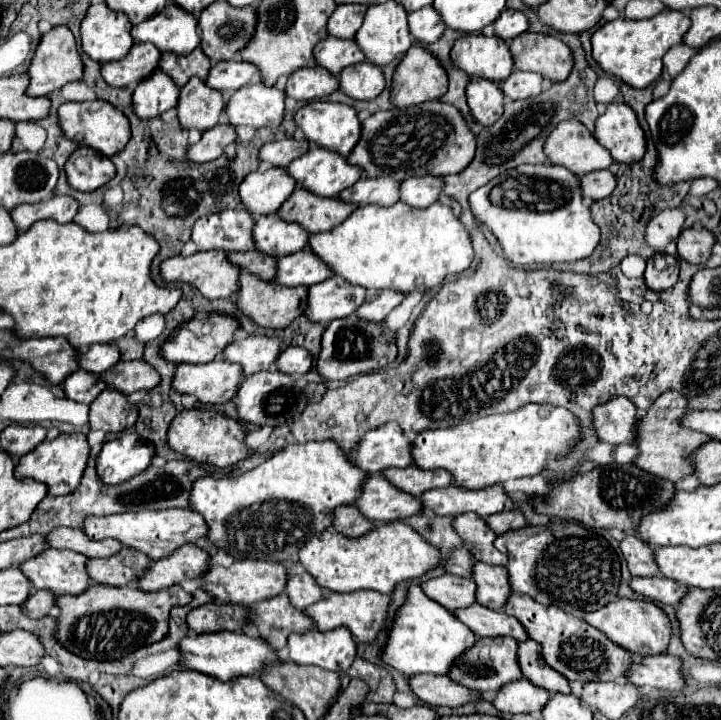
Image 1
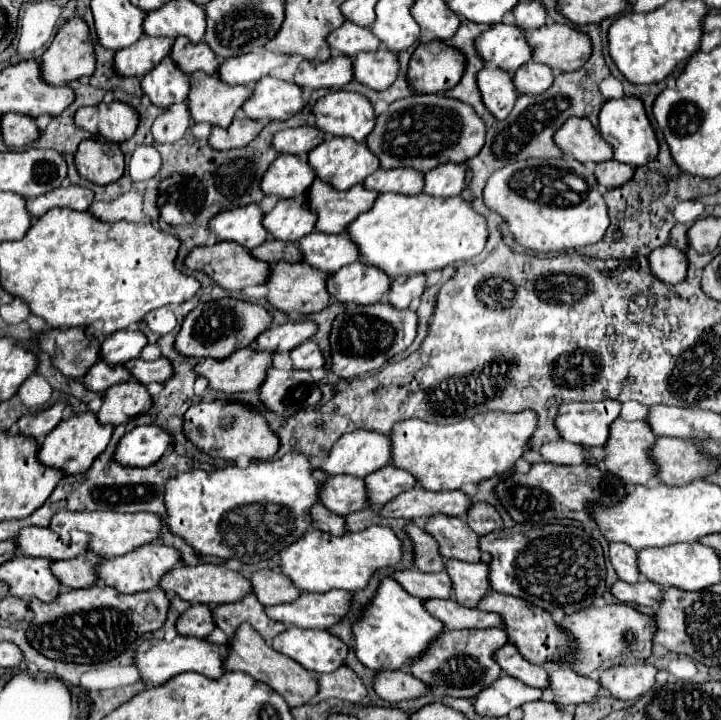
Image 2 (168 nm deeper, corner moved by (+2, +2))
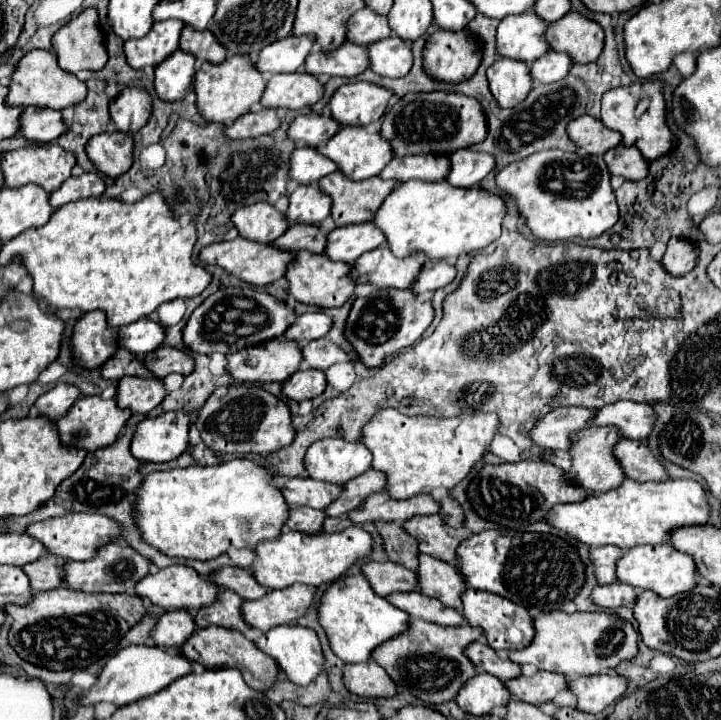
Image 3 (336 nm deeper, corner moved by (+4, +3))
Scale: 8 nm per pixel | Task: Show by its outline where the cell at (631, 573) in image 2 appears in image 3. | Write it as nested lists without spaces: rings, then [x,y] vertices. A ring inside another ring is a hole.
[[[598,547],[598,549],[592,549],[590,551],[590,559],[596,567],[596,577],[602,585],[608,585],[608,583],[614,583],[618,577],[614,575],[614,567],[618,563],[618,559],[624,555],[622,549],[618,547]]]

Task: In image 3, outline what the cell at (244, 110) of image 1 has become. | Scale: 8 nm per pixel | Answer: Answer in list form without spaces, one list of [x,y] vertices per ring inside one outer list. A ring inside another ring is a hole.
[[[296,71],[272,75],[266,83],[266,91],[260,99],[262,107],[274,109],[304,109],[314,105],[322,97],[322,85],[314,75]]]

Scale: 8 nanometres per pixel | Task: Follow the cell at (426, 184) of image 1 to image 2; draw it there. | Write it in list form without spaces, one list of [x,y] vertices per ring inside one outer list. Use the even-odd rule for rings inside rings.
[[[446,162],[436,166],[434,170],[430,170],[426,174],[426,186],[424,192],[430,196],[458,196],[472,178],[472,170],[468,168],[468,164],[454,164],[454,162]]]

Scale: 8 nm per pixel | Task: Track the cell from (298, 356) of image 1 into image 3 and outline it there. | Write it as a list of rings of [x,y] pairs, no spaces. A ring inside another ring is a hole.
[[[314,339],[308,345],[302,347],[302,357],[304,357],[304,365],[310,369],[320,369],[326,371],[328,367],[348,361],[348,355],[338,349],[332,341],[328,339]]]

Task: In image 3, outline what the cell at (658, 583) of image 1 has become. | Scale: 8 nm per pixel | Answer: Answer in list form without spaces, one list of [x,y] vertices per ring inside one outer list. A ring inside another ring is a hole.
[[[610,583],[610,585],[600,585],[592,591],[592,601],[604,609],[614,609],[620,605],[634,605],[636,591],[632,587],[626,587],[626,583]]]

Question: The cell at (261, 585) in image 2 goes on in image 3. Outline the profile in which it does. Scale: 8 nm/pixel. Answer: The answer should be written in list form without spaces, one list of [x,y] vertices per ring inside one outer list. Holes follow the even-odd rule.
[[[222,567],[222,569],[218,569],[214,583],[220,585],[222,589],[236,591],[246,601],[262,599],[262,595],[266,595],[266,591],[270,591],[268,587],[262,587],[258,583],[258,579],[254,579],[254,573],[250,569],[242,569],[242,567]]]

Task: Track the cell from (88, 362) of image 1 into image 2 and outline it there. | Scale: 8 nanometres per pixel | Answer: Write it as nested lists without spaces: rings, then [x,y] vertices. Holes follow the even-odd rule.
[[[120,330],[102,342],[102,354],[100,356],[104,362],[108,362],[112,366],[124,364],[128,360],[138,358],[146,344],[148,344],[148,340],[140,330],[136,330],[136,332]]]

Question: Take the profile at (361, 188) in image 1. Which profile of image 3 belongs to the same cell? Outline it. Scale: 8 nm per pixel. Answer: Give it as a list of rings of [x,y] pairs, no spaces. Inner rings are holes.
[[[408,155],[394,157],[380,173],[382,179],[394,179],[398,183],[406,183],[412,179],[418,181],[442,181],[448,173],[450,159],[444,155]]]

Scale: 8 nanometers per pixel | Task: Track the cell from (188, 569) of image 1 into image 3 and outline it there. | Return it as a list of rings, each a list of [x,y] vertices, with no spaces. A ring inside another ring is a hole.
[[[110,543],[100,547],[98,555],[90,561],[72,561],[72,563],[68,561],[64,569],[66,571],[64,583],[66,587],[72,587],[76,591],[86,591],[86,593],[134,593],[136,583],[148,575],[150,567],[152,561],[140,555],[130,545]]]

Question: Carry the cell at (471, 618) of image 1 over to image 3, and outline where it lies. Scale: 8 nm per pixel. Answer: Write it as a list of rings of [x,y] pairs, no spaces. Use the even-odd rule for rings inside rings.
[[[412,591],[412,593],[392,593],[388,597],[388,601],[392,605],[396,605],[398,609],[436,623],[436,625],[462,625],[466,623],[466,617],[458,611],[458,609],[450,609],[446,605],[442,605],[438,599],[430,599],[428,595],[422,595],[420,591]]]

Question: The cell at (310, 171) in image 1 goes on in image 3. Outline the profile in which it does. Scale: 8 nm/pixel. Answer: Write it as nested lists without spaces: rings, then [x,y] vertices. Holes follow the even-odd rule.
[[[342,127],[332,139],[328,139],[318,147],[318,153],[334,161],[338,165],[338,171],[346,175],[346,179],[354,179],[354,181],[362,181],[378,175],[392,159],[390,143],[384,141],[378,133],[370,133],[364,127]]]

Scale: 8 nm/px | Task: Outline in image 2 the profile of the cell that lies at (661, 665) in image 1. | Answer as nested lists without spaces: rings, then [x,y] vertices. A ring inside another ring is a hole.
[[[622,664],[600,672],[598,682],[612,698],[634,700],[654,686],[656,672],[658,670],[650,664]]]

